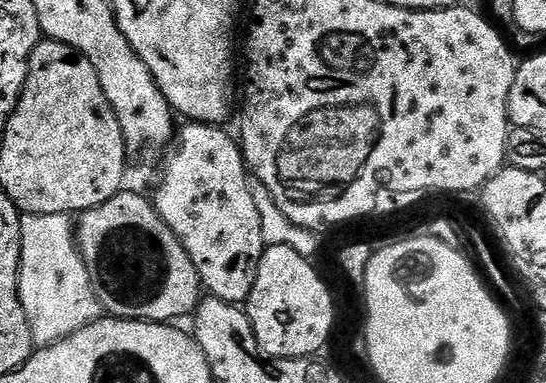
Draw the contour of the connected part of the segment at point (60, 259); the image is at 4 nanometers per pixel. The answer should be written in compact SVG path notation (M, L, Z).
M22 215L21 217L21 276L19 297L31 325L33 342L37 345L58 343L71 333L102 318L103 308L93 291L87 265L77 247L75 223L68 215Z

